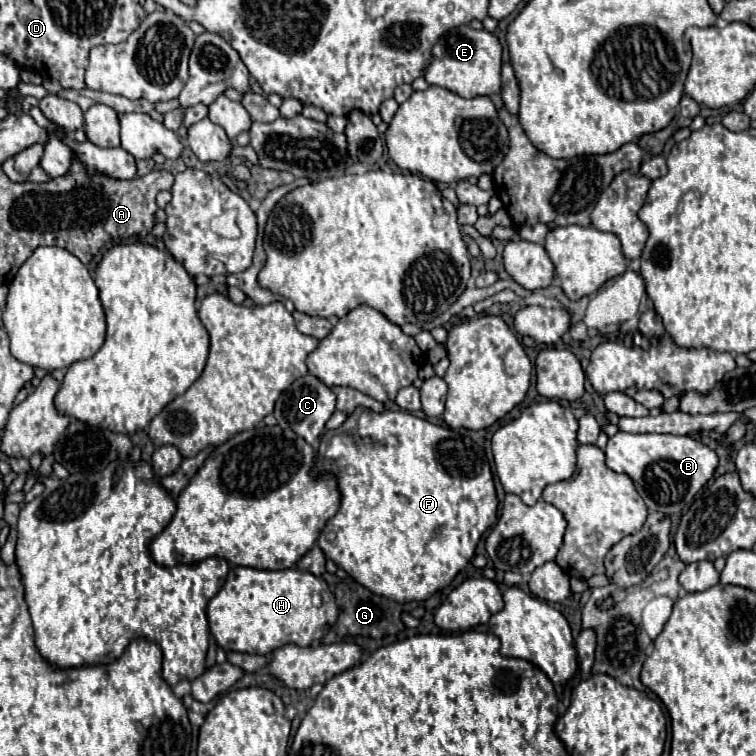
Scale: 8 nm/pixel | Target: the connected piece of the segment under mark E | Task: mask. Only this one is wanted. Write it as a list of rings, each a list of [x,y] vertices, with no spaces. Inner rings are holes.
[[[469,25],[455,27],[443,33],[437,43],[433,45],[433,59],[425,67],[425,79],[431,85],[445,87],[461,97],[477,97],[477,95],[491,95],[499,93],[501,89],[501,43],[499,39],[481,29],[475,31]]]

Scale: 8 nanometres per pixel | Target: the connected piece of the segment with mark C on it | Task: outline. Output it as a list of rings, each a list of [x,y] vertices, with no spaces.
[[[305,375],[305,377],[295,379],[293,385],[287,391],[283,391],[279,395],[279,399],[275,401],[275,419],[277,419],[277,425],[285,427],[285,429],[287,427],[293,429],[309,445],[313,445],[319,439],[319,435],[321,435],[327,419],[333,415],[333,411],[335,411],[335,395],[333,395],[333,391],[327,385],[323,385],[313,375]]]

